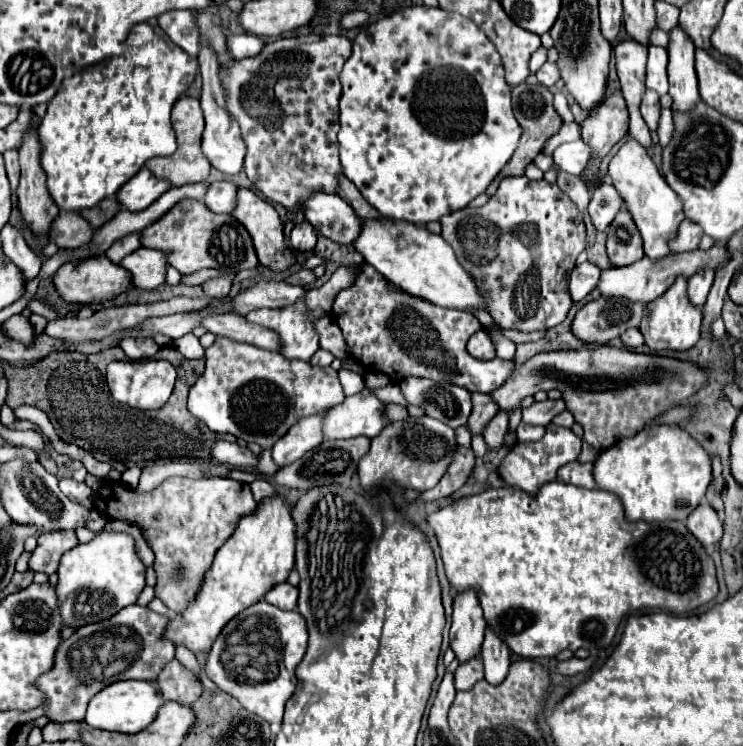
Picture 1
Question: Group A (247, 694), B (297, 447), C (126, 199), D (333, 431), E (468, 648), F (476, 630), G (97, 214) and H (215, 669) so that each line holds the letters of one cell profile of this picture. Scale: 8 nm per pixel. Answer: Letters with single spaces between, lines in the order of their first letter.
A H
B
C
D
E F
G

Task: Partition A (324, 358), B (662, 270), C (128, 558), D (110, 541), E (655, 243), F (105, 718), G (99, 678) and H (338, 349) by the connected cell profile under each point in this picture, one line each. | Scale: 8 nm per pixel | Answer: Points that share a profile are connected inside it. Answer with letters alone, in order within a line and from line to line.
A
B
C D
E
F
G
H

